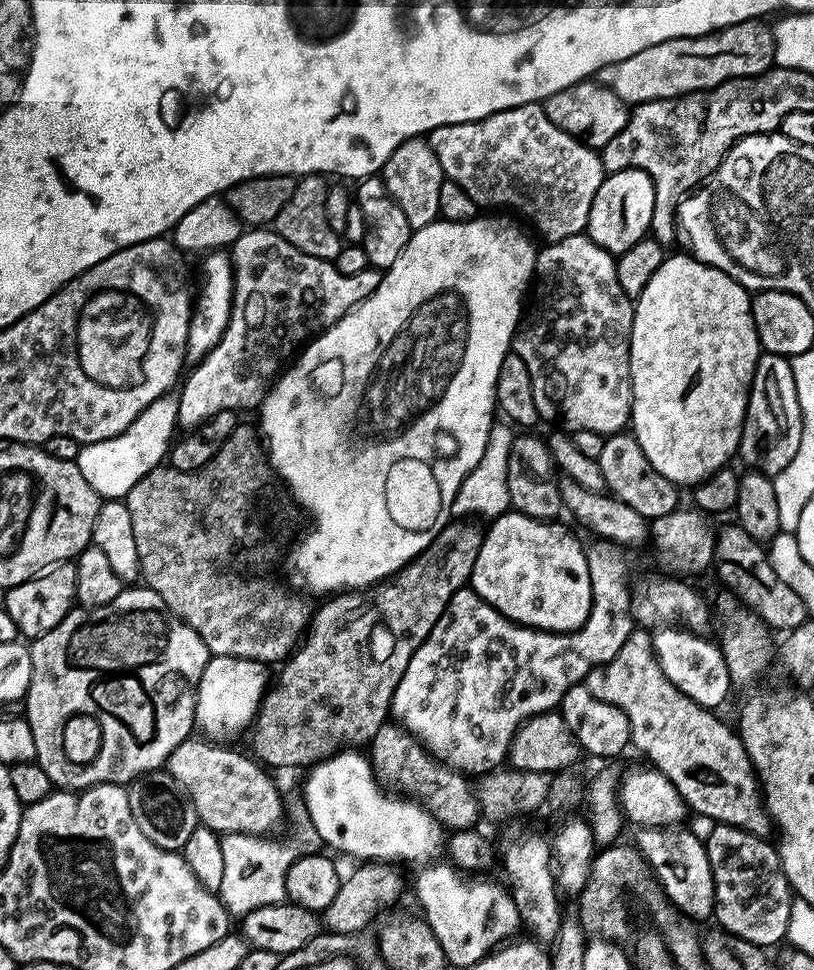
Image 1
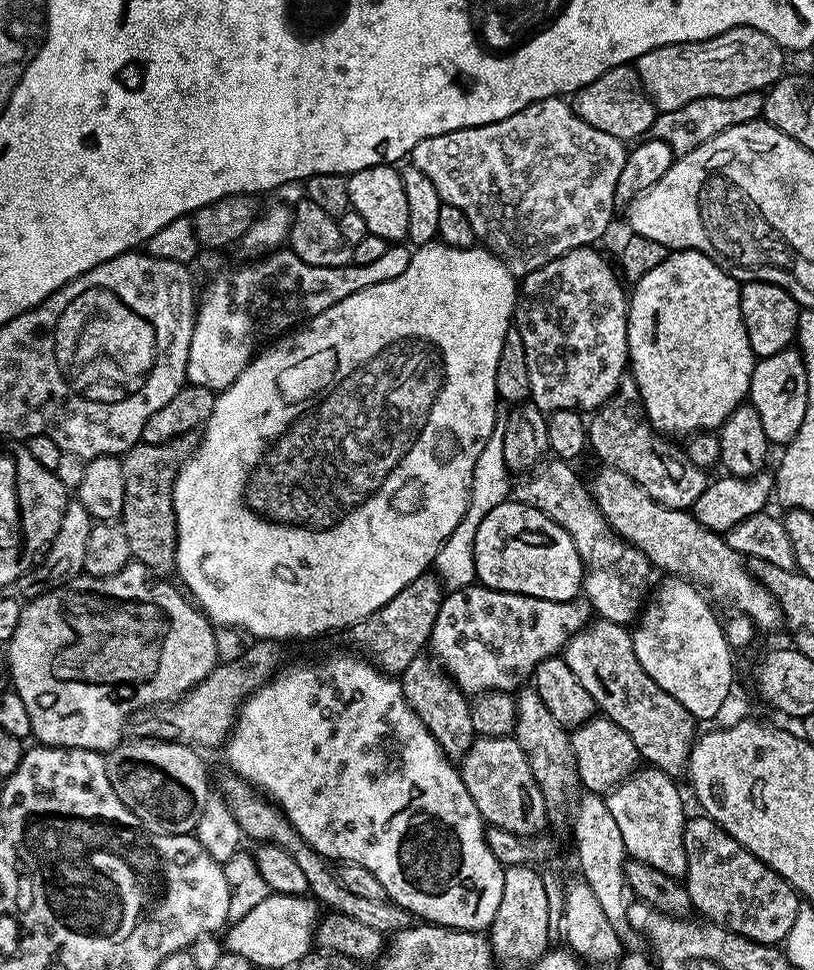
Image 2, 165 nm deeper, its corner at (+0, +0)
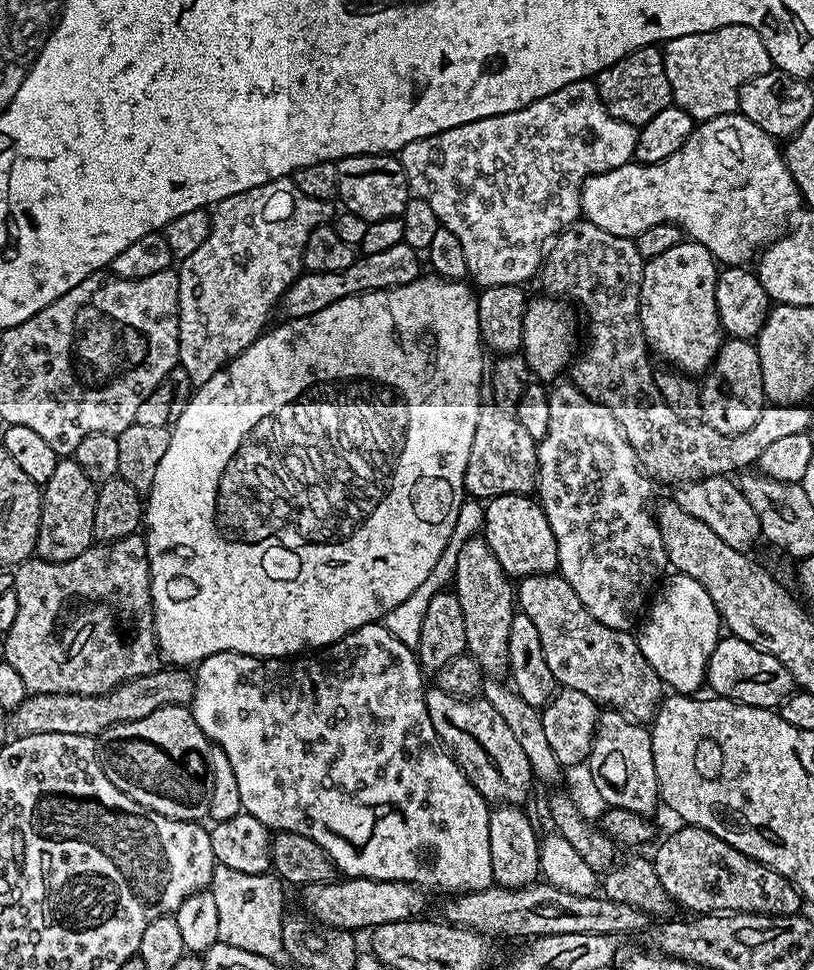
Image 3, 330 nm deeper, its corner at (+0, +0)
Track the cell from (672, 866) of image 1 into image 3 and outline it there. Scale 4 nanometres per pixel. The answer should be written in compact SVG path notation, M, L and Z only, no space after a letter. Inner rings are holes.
M604 710L598 716L599 728L588 751L586 769L592 775L596 792L608 808L621 808L651 817L661 803L658 774L654 774L652 734L643 723L630 720L615 710Z

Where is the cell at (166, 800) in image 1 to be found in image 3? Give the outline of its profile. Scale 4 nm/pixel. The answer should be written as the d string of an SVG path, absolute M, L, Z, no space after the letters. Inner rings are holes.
M175 704L162 706L138 722L122 722L110 726L98 737L100 765L134 802L146 810L162 814L171 820L200 822L208 816L212 775L208 769L210 741L198 722L194 722L191 707Z

